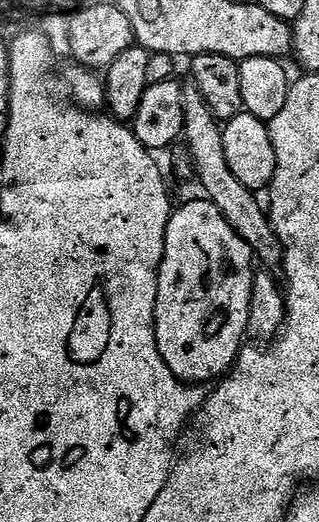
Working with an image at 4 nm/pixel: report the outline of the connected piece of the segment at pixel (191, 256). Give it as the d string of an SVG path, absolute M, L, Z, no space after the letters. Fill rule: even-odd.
M199 200L188 201L181 209L179 206L172 210L172 218L168 220L168 226L166 227L166 243L164 244L164 254L162 255L160 274L158 275L158 291L156 292L156 346L166 363L166 367L170 367L170 371L181 383L187 383L192 387L200 387L203 381L213 380L212 382L215 382L217 379L223 378L236 364L236 357L245 344L248 332L247 319L250 315L251 287L254 276L254 268L252 269L254 254L250 246L237 235L234 227L230 227L230 223L226 223L222 211L218 211L218 207L214 207L212 201Z

